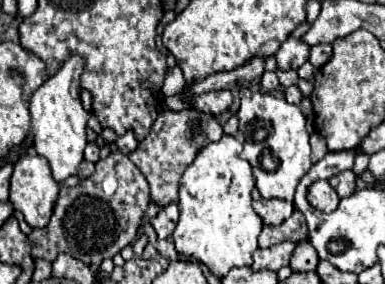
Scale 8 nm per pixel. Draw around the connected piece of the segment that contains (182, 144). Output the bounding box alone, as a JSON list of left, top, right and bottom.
[129,108,223,206]

